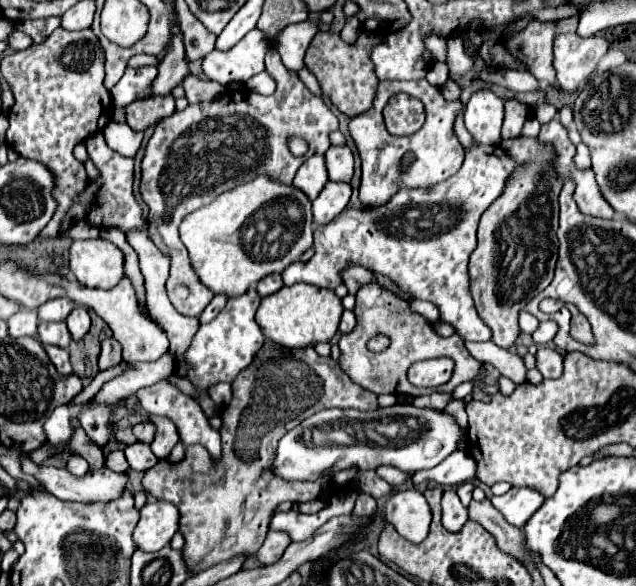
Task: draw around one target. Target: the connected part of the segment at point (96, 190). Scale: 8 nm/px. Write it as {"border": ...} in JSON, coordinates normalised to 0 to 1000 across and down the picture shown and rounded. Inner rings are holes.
{"border":[[[154,229],[154,235],[138,239],[138,266],[160,297],[154,307],[142,311],[142,317],[135,317],[132,328],[119,338],[119,345],[113,348],[113,358],[107,362],[107,369],[97,379],[97,392],[104,392],[107,386],[113,386],[116,379],[126,379],[126,375],[135,375],[148,386],[182,386],[192,396],[198,396],[201,389],[211,389],[211,386],[223,386],[223,358],[208,334],[208,297],[211,297],[208,270],[195,270],[195,266],[182,263],[182,256],[170,253],[160,229]],[[145,348],[154,355],[157,365],[145,365]]]}

